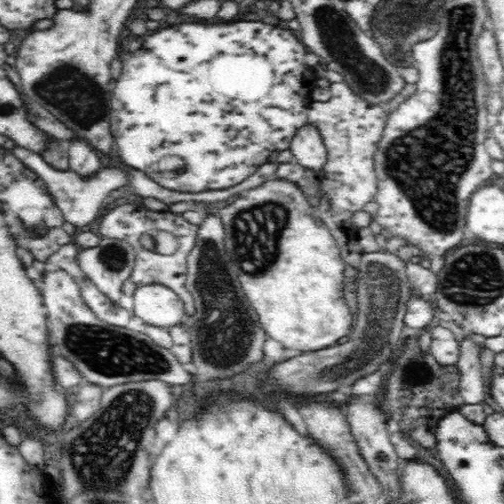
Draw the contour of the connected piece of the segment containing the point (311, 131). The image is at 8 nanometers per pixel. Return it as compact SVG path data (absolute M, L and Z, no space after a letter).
M312 124L300 128L294 134L289 149L295 161L307 170L317 173L322 164L326 164L326 145L321 133Z

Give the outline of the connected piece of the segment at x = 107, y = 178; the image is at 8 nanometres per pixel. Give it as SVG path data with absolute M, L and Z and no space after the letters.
M18 146L12 148L16 157L20 156L20 160L27 164L30 169L34 169L38 176L42 177L42 180L46 184L52 199L64 214L66 220L76 227L85 226L90 224L92 220L98 217L98 212L103 208L104 198L126 184L126 176L122 174L122 170L114 170L114 168L102 168L98 170L96 174L90 174L90 176L78 176L78 172L74 170L58 170L53 167L52 164L48 164L48 161L42 158L41 154L32 152L26 148L20 148Z

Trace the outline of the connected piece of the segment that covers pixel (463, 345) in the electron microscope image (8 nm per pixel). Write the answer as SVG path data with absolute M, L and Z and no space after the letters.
M470 335L460 342L459 361L457 368L461 372L459 394L464 397L465 405L475 405L484 403L486 400L485 377L483 376L482 352L484 352L484 341L481 342L480 335Z

